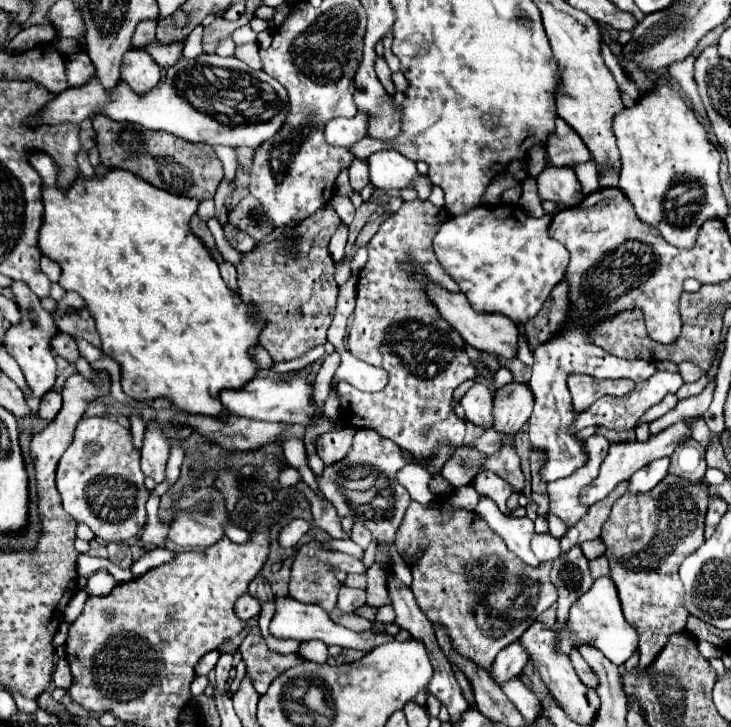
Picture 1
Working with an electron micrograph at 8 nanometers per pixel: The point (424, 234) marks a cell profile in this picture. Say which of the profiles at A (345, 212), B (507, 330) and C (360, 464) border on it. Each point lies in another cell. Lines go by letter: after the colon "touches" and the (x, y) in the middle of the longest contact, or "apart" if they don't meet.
A: apart
B: touches (439, 310)
C: touches (381, 435)

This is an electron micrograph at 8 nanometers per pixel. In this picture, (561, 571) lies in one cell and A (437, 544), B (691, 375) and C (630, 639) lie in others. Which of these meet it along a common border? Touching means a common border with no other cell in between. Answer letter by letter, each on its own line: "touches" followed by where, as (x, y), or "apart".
A: touches (553, 583)
B: apart
C: touches (573, 603)

